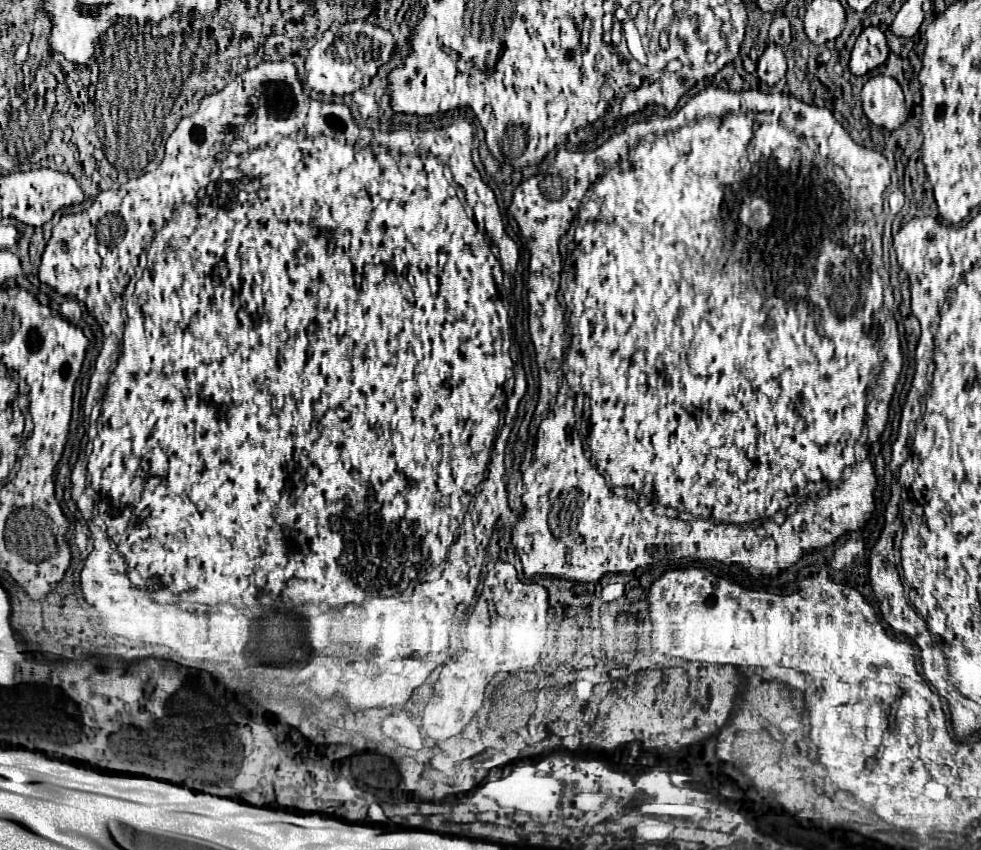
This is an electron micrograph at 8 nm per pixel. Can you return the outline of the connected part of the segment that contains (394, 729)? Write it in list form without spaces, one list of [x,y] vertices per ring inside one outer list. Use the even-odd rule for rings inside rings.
[[[399,711],[383,719],[381,731],[385,737],[393,739],[397,745],[409,747],[409,749],[421,749],[423,739],[419,733],[419,727],[411,721],[411,715],[407,711]]]

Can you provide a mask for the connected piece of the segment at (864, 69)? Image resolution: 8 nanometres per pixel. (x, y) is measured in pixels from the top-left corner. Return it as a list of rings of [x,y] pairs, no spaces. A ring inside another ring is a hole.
[[[867,27],[861,31],[861,35],[855,41],[849,69],[853,75],[865,75],[871,69],[879,67],[887,59],[887,55],[889,55],[889,47],[883,31],[879,27]]]

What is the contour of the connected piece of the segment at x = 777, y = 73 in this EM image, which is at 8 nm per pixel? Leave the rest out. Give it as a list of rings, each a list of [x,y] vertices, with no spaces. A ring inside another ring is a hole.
[[[769,43],[769,47],[759,57],[759,63],[757,63],[759,79],[765,81],[767,85],[775,85],[779,79],[783,79],[785,71],[787,71],[787,65],[785,65],[783,49],[777,47],[775,43]]]

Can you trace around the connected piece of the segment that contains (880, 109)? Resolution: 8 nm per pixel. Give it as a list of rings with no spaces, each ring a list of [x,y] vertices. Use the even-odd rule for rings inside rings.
[[[875,75],[861,91],[863,111],[867,119],[885,129],[897,129],[907,119],[907,109],[903,101],[903,91],[893,77]]]

